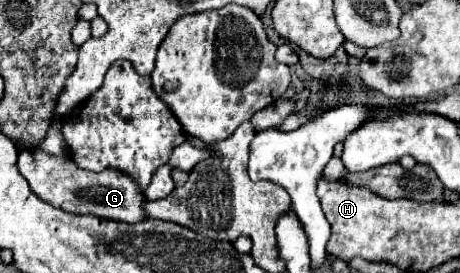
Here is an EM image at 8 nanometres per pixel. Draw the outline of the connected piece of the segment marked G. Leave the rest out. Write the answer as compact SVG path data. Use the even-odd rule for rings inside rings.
M41 149L19 153L19 171L29 181L35 195L67 213L95 215L101 219L125 223L139 223L145 219L145 213L141 211L143 195L137 191L137 185L131 179L121 175L121 171L85 171L79 169L73 161L45 153Z

